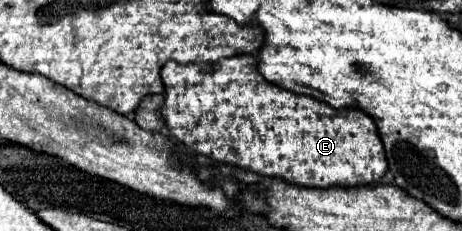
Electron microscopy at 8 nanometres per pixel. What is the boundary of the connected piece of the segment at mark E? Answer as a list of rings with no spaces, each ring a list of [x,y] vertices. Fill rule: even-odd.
[[[238,55],[216,63],[186,63],[168,61],[162,67],[166,87],[164,119],[170,133],[188,149],[206,155],[218,163],[238,169],[248,169],[264,177],[280,177],[302,187],[354,187],[378,183],[388,171],[382,139],[372,117],[360,109],[332,109],[326,103],[290,93],[268,83],[258,71],[258,55]]]

